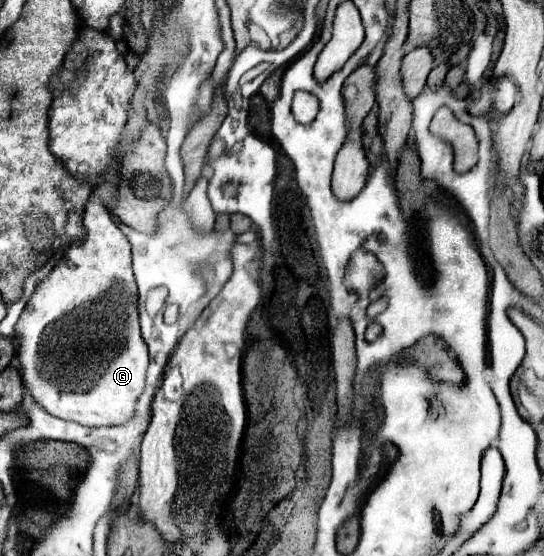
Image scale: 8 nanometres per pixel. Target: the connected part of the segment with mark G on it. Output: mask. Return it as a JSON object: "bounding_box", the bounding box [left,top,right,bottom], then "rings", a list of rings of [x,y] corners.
{"bounding_box":[19,149,149,427],"rings":[[[121,149],[111,167],[103,173],[103,181],[95,187],[89,203],[85,205],[87,241],[73,243],[59,265],[39,283],[29,299],[19,323],[19,349],[23,385],[31,391],[33,399],[45,407],[51,415],[75,421],[87,427],[111,427],[123,425],[135,417],[137,399],[145,389],[145,375],[149,365],[149,351],[141,337],[139,311],[137,311],[137,285],[131,269],[131,245],[129,239],[117,229],[109,209],[107,197],[115,197],[119,189],[119,163],[125,149]]]}

